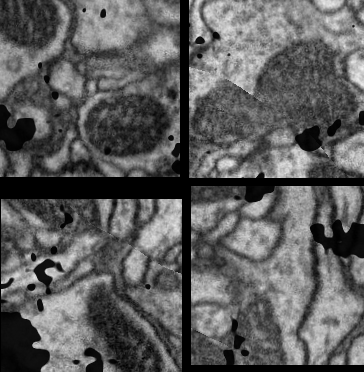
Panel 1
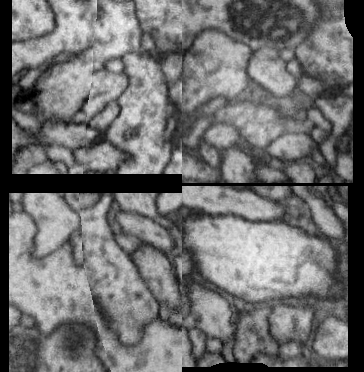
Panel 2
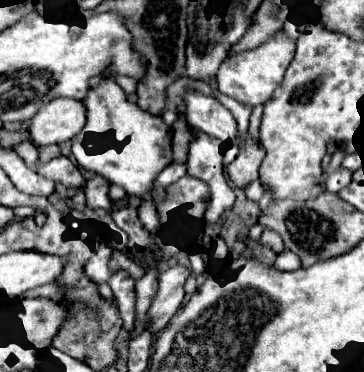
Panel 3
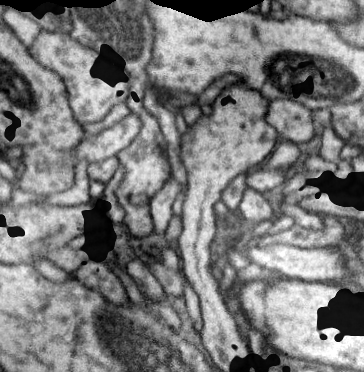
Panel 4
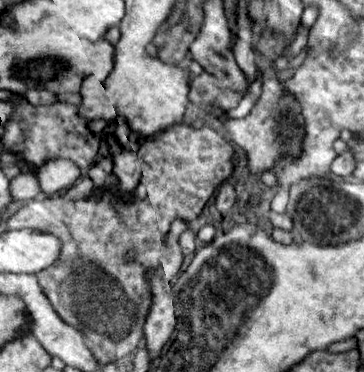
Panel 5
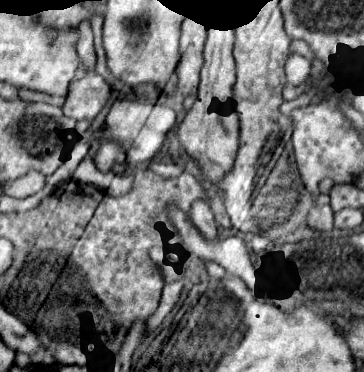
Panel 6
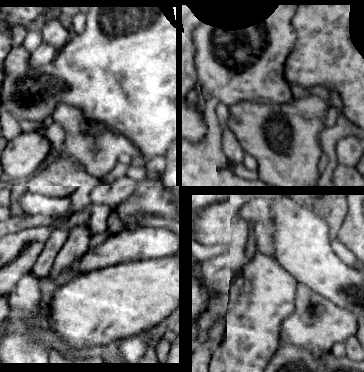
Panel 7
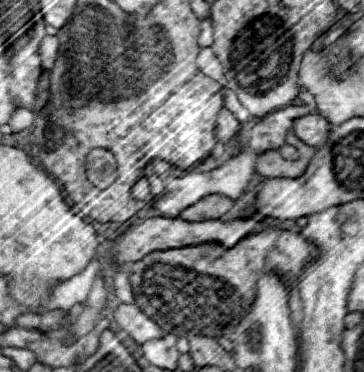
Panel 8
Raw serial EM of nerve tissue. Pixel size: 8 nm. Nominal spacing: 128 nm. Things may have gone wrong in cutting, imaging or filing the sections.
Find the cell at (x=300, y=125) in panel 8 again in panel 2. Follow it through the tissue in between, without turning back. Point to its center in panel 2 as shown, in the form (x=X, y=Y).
(x=266, y=68)

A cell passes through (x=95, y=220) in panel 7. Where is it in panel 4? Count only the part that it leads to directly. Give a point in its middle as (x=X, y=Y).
(x=232, y=194)

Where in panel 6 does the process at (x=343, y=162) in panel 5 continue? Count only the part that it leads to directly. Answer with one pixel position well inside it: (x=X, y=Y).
(x=321, y=219)

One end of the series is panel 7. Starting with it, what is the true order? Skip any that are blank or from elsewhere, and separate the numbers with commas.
7, 2, 4, 3, 5, 6, 1, 8

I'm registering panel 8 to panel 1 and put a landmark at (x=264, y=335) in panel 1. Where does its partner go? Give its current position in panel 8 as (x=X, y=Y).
(x=223, y=295)

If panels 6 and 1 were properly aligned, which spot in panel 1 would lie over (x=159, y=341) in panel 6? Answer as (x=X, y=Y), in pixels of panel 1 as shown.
(x=147, y=329)

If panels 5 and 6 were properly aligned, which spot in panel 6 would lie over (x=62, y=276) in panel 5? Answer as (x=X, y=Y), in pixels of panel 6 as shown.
(x=33, y=283)

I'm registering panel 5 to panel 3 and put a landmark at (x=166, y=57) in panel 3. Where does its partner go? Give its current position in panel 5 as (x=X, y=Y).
(x=193, y=17)

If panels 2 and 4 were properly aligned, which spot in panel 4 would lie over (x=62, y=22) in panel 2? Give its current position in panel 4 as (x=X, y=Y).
(x=69, y=97)

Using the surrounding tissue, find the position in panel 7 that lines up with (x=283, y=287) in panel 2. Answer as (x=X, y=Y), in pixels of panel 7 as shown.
(x=44, y=350)

